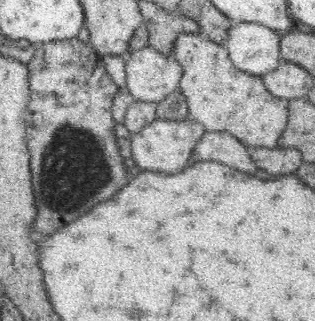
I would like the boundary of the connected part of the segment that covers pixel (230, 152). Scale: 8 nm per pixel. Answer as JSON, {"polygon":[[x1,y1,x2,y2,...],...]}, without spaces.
{"polygon":[[226,132,204,133,201,140,193,147,190,162,186,166,201,161,222,162,246,174,254,174,258,169,251,159,248,147]]}

